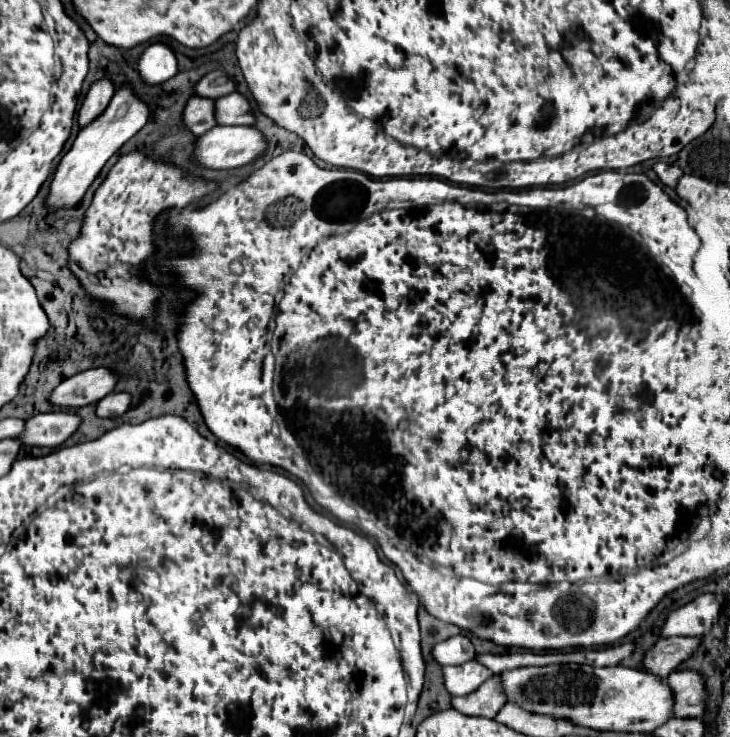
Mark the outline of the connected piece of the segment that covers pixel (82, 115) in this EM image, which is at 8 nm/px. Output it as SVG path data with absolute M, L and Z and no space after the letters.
M106 76L100 78L100 80L96 80L90 86L90 90L88 90L88 94L86 94L84 102L82 102L82 108L78 112L80 128L84 128L88 122L92 122L98 114L102 114L106 110L112 94L114 94L114 84Z

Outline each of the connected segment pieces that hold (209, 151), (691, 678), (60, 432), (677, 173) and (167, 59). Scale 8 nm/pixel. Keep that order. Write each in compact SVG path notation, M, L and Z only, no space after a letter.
M216 126L198 138L194 156L206 168L224 170L256 160L266 148L266 136L254 126Z
M676 670L668 678L668 686L674 692L676 718L700 718L708 706L706 706L706 676L694 670Z
M66 410L38 414L26 422L26 432L20 436L20 442L28 446L54 448L60 446L66 438L70 438L80 424L82 418Z
M658 162L658 164L654 164L654 170L656 170L656 174L658 174L658 178L666 184L666 186L670 186L670 188L676 188L676 182L682 178L682 170L678 168L678 166L674 166L674 164L666 164L666 162Z
M154 42L150 44L138 62L140 76L148 84L162 84L178 72L178 60L170 44Z

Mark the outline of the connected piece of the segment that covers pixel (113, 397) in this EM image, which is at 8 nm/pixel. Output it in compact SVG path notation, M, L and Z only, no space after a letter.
M112 392L106 398L98 402L96 414L100 418L112 418L112 416L122 416L126 410L132 406L132 396L126 392Z

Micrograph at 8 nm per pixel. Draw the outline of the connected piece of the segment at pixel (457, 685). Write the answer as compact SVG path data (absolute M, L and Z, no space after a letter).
M476 658L468 660L460 666L444 666L444 680L446 680L444 684L452 696L472 694L490 676L492 676L492 672L484 664L480 664Z

